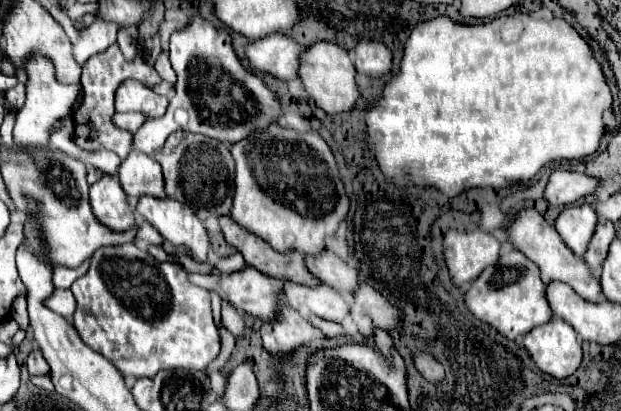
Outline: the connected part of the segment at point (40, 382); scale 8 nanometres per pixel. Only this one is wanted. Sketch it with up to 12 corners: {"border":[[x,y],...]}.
{"border":[[50,375],[33,376],[31,382],[44,393],[53,394]]}

